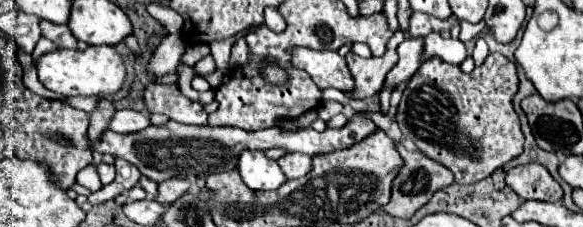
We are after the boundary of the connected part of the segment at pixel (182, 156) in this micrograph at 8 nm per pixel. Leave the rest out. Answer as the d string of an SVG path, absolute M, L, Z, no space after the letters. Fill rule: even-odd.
M356 111L348 123L340 129L326 129L326 131L314 131L308 129L282 129L282 127L270 127L262 131L244 131L244 129L232 129L232 127L210 127L210 125L184 125L176 121L168 121L160 127L146 127L138 133L120 135L114 131L104 131L98 145L92 145L98 153L112 153L114 157L124 157L132 165L140 169L142 175L154 179L156 183L162 183L170 177L204 177L220 171L232 171L236 167L236 157L244 149L252 151L264 151L270 147L278 147L284 151L298 151L306 155L316 153L330 153L336 149L348 149L354 143L362 141L366 135L370 135L376 129L374 121L368 119L366 111Z

